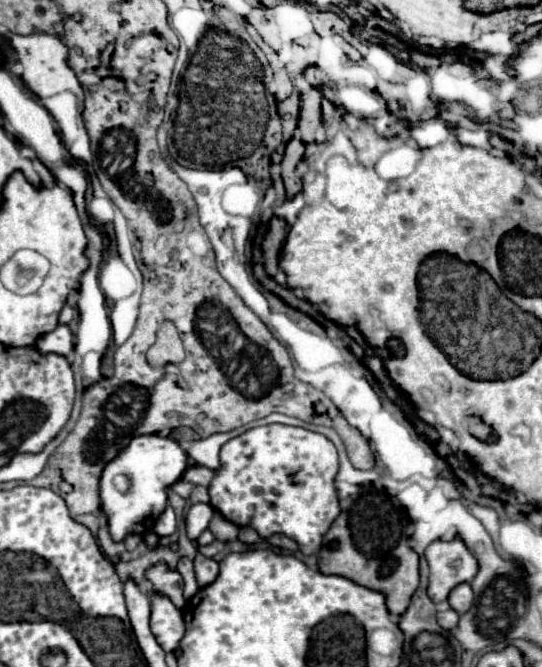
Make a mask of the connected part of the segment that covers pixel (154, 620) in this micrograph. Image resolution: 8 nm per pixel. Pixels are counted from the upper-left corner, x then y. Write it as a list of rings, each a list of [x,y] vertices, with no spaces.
[[[152,593],[150,627],[164,651],[174,651],[184,635],[182,613],[168,601],[168,597]]]

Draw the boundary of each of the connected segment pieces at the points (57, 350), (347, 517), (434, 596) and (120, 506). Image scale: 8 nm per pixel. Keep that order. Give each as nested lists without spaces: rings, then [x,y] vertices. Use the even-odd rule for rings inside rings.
[[[58,325],[54,331],[50,331],[48,335],[42,335],[38,341],[36,341],[36,349],[40,353],[54,353],[54,355],[62,355],[62,357],[68,357],[74,349],[74,335],[70,333],[70,329],[66,325]]]
[[[372,491],[362,495],[352,495],[340,501],[340,515],[328,529],[322,539],[322,547],[318,551],[318,567],[326,575],[340,575],[350,579],[360,587],[368,587],[372,591],[380,591],[386,597],[386,607],[392,615],[402,615],[408,609],[410,597],[418,587],[418,555],[408,547],[408,539],[404,537],[404,525],[408,523],[404,507],[398,499],[390,497],[386,491]]]
[[[460,539],[434,541],[428,545],[424,555],[430,565],[428,597],[434,603],[446,601],[456,585],[472,581],[478,571],[474,555]]]
[[[140,435],[134,437],[124,451],[108,463],[100,475],[100,509],[108,519],[108,529],[114,541],[124,541],[124,537],[132,533],[148,533],[152,531],[156,519],[166,509],[168,495],[166,489],[182,477],[188,467],[188,455],[180,449],[180,445],[168,437],[158,435]],[[116,473],[132,473],[132,485],[126,493],[116,491],[114,475]]]

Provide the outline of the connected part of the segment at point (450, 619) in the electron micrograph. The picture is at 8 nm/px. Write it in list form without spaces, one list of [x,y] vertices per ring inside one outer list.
[[[448,609],[448,611],[444,611],[444,613],[438,613],[436,617],[438,617],[440,627],[444,627],[446,631],[450,631],[450,629],[454,629],[454,627],[458,625],[458,617],[460,617],[460,615],[458,615],[454,609]]]

